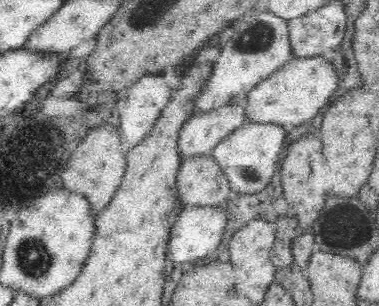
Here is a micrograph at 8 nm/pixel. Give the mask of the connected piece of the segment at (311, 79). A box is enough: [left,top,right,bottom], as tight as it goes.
[242,56,345,126]

